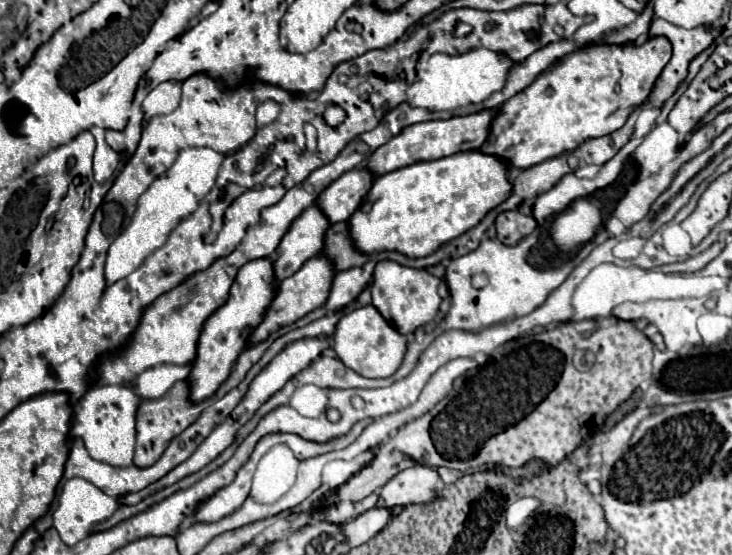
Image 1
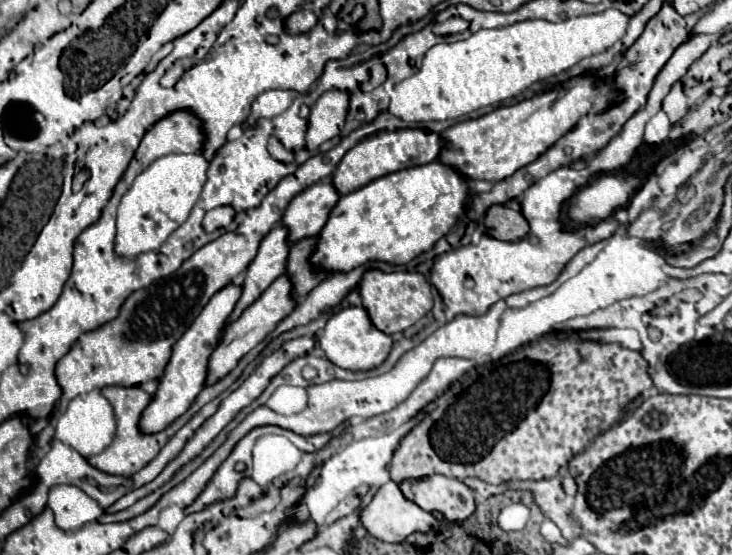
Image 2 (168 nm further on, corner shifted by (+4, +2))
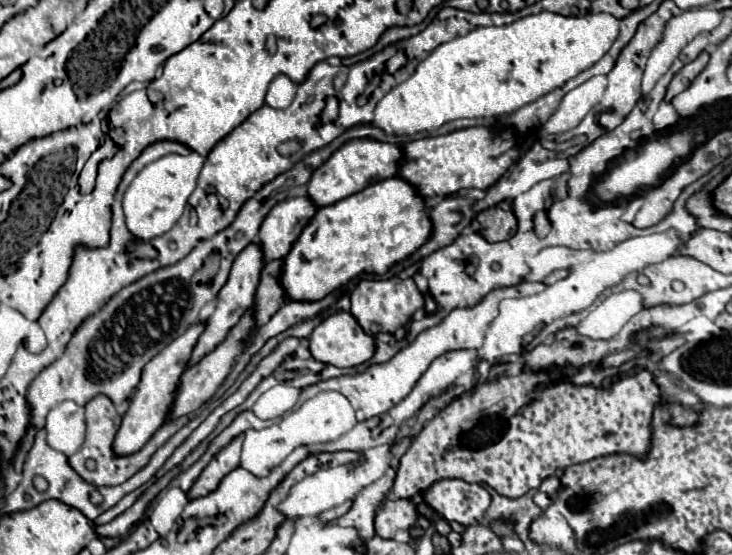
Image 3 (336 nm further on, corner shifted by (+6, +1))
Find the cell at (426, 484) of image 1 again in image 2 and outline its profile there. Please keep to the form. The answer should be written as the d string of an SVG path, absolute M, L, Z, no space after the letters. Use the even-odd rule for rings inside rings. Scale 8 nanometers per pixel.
M445 475L419 477L399 483L401 493L423 511L439 511L451 523L461 523L475 511L473 491L459 479Z

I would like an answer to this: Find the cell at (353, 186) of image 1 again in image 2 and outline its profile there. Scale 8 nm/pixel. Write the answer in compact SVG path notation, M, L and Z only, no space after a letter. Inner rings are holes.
M323 179L303 193L299 193L287 207L281 223L289 229L289 241L299 241L303 237L317 235L331 209L337 205L341 193L335 189L331 179Z

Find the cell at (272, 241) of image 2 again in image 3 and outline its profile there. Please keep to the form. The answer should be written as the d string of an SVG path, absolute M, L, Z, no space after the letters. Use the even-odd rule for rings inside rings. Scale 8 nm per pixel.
M249 244L233 262L231 266L231 272L229 272L229 278L225 282L225 286L219 290L217 294L217 306L215 306L215 312L205 320L205 330L203 334L199 336L193 352L191 352L191 358L189 358L189 366L197 364L205 354L209 354L211 350L215 350L223 340L225 336L229 334L229 330L239 322L239 318L253 306L253 294L257 290L257 282L259 282L259 274L261 274L261 268L263 268L263 254L261 254L261 246L259 244Z

